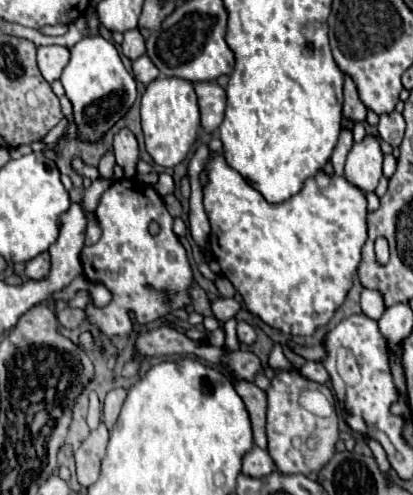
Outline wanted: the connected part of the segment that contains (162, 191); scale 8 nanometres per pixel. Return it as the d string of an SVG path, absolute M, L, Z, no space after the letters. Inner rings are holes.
M162 172L159 174L158 182L154 188L160 196L164 197L174 192L175 183L169 174Z

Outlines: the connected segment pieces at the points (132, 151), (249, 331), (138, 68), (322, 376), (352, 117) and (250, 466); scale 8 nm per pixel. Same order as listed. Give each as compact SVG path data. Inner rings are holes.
M127 128L121 130L115 136L113 144L115 144L115 160L123 168L125 178L137 178L139 154L137 154L137 140L135 140L133 132L129 132Z
M239 322L239 324L237 324L237 336L239 336L241 342L253 344L253 340L255 340L255 330L253 330L253 326L249 326L247 322Z
M143 54L137 60L133 60L133 74L139 82L143 82L147 86L151 80L155 80L159 76L159 70L157 70L157 66L153 66L151 58L147 54Z
M307 362L301 368L301 376L305 376L307 380L313 380L313 382L319 382L319 384L325 384L329 380L329 374L321 362Z
M345 76L345 102L343 102L343 116L349 122L365 122L367 120L367 108L357 96L357 88L349 76Z
M259 446L251 448L245 456L243 456L243 472L247 476L267 476L273 472L273 460L267 454L267 450L261 450Z

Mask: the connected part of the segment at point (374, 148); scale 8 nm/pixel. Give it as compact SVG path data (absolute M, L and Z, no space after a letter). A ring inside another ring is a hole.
M365 136L363 142L353 144L345 162L345 180L359 190L375 192L379 178L383 176L383 154L375 138Z

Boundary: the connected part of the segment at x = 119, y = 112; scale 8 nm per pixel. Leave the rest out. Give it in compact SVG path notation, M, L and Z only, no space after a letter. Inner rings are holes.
M103 36L83 38L71 48L71 60L61 74L67 98L73 104L77 140L95 144L129 112L137 100L135 78L125 70L117 48Z

